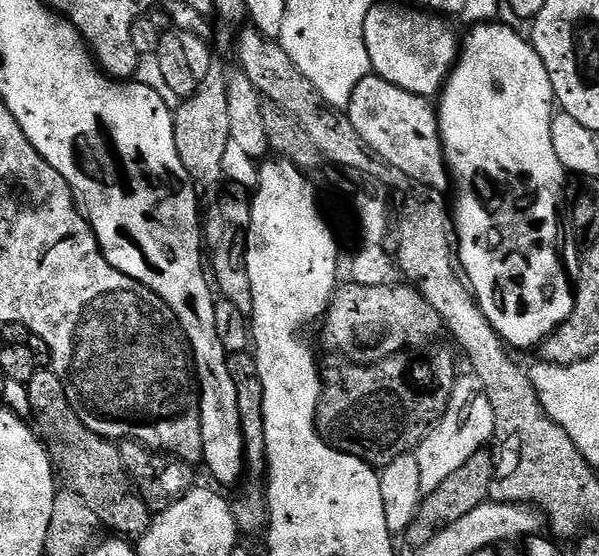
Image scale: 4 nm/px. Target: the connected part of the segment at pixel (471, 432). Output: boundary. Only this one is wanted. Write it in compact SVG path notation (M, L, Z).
M472 374L462 375L452 385L449 393L449 405L447 414L440 420L437 427L429 433L429 437L417 447L416 457L419 462L419 482L422 493L428 494L439 490L459 466L471 458L471 454L482 451L489 439L495 436L495 414L491 410L491 402L478 382L477 377Z

